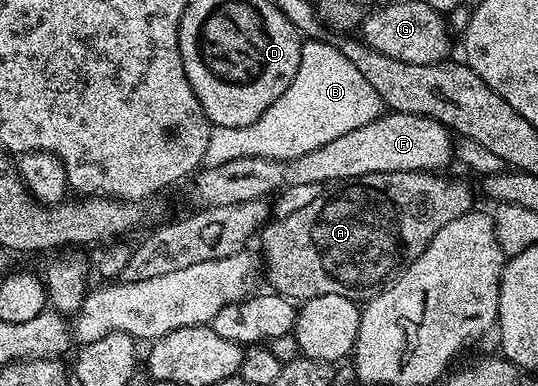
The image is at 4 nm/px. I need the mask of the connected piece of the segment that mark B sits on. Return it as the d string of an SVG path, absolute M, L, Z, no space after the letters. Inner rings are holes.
M307 39L300 50L296 78L288 82L288 90L284 90L256 122L239 128L211 127L205 163L216 168L249 156L263 156L269 160L300 158L300 154L328 146L332 138L340 138L340 134L348 134L348 130L368 126L368 122L383 112L380 95L333 42Z

